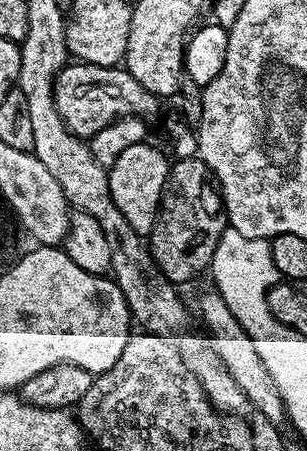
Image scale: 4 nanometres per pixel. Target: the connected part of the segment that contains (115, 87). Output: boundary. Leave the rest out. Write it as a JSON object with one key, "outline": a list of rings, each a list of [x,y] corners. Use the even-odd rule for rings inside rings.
{"outline":[[[77,60],[71,61],[56,76],[56,80],[54,81],[54,99],[66,127],[77,138],[83,140],[93,138],[96,132],[100,132],[108,124],[112,124],[121,118],[151,120],[150,118],[157,116],[158,106],[160,106],[160,100],[154,94],[150,94],[148,88],[144,88],[144,84],[140,84],[140,80],[133,78],[125,68],[119,68],[118,66],[97,66],[96,64],[88,64],[87,62]]]}

